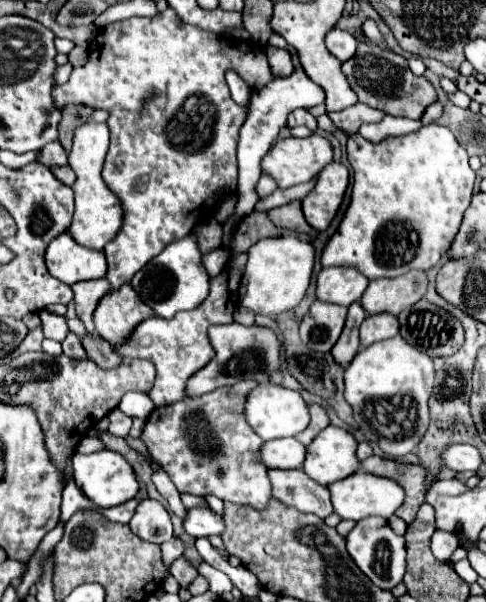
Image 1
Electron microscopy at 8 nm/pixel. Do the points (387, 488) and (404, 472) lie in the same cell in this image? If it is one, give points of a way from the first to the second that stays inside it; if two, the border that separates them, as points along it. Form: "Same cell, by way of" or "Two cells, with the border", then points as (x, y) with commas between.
Two cells, with the border (361, 470), (366, 471), (366, 473), (398, 480), (398, 483), (404, 486), (405, 501), (402, 503), (402, 506), (399, 506), (395, 514)

